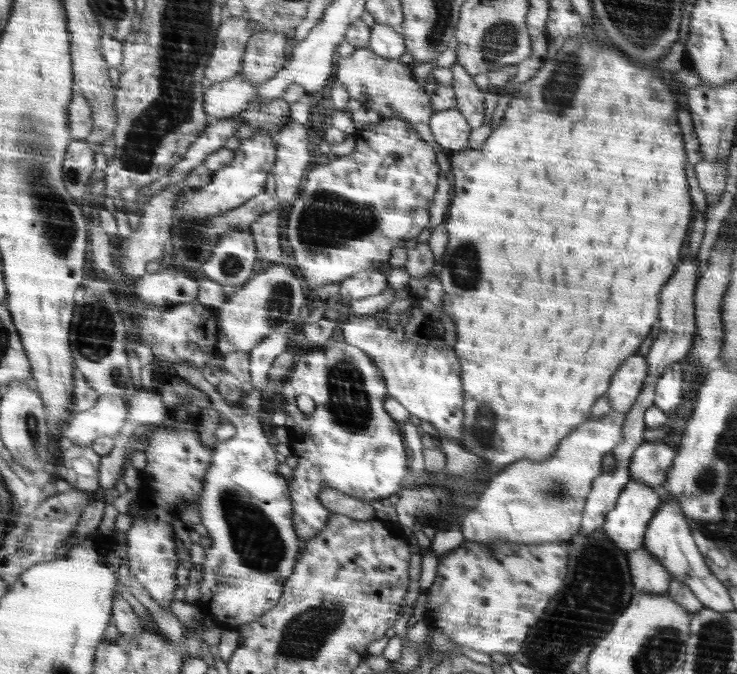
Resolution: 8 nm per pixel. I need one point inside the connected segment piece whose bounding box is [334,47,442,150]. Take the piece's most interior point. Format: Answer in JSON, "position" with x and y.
{"position":[387,86]}

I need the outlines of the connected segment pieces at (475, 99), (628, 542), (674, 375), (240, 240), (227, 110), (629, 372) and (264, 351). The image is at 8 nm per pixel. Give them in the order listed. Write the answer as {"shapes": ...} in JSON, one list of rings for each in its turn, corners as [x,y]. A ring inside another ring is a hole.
{"shapes":[[[[452,63],[450,70],[453,75],[451,86],[456,97],[455,108],[466,116],[472,129],[479,128],[484,120],[484,114],[480,114],[484,112],[484,92],[476,88],[477,85],[472,82],[473,77],[460,63]]],[[[630,481],[618,496],[615,508],[606,516],[602,526],[607,536],[624,553],[644,548],[647,527],[654,520],[663,506],[664,498],[655,487],[644,485],[638,481]]],[[[681,361],[670,365],[655,388],[654,405],[667,415],[678,408],[682,400],[682,368]]],[[[237,229],[220,236],[220,244],[214,250],[214,256],[204,264],[203,276],[217,281],[221,285],[239,287],[254,272],[255,236],[252,230]]],[[[242,72],[228,81],[212,85],[207,90],[207,111],[213,121],[232,117],[246,109],[248,103],[258,95],[259,86],[250,84]]],[[[640,354],[627,358],[616,372],[614,382],[606,392],[606,398],[610,402],[612,412],[628,412],[631,406],[638,400],[643,390],[644,381],[647,380],[649,367],[647,359]]],[[[272,333],[262,338],[250,352],[250,382],[253,388],[261,388],[264,394],[268,393],[268,370],[272,367],[274,359],[287,348],[286,339],[280,333]]]]}

